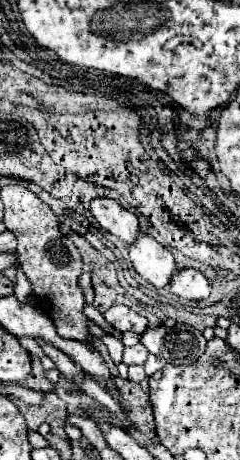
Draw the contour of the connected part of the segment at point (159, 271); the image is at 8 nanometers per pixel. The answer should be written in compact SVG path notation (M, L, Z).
M143 233L137 237L137 243L129 245L129 259L135 271L155 287L165 287L175 275L175 261L171 251L157 243L149 233Z

